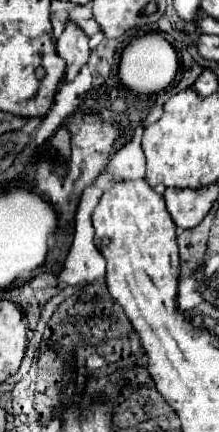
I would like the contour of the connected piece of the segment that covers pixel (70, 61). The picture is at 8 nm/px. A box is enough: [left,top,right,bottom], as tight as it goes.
[57,23,89,85]

